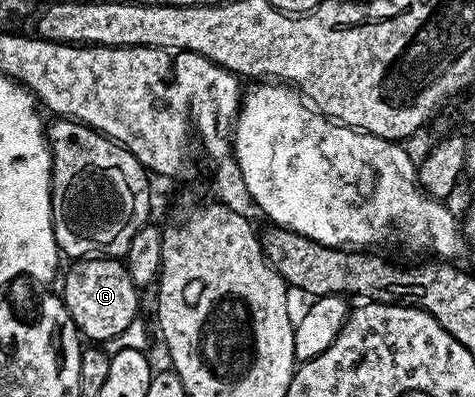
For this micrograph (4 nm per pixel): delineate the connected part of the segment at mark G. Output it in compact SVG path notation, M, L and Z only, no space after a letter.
M80 259L69 264L60 298L79 332L90 341L106 341L122 335L138 315L140 288L134 284L122 259Z

